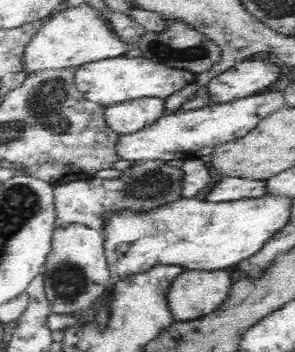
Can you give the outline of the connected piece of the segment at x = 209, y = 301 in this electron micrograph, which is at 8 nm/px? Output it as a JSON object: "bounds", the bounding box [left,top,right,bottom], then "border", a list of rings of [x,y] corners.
{"bounds":[168,269,233,321],"border":[[[187,269],[175,278],[168,298],[178,321],[192,321],[215,312],[229,298],[233,280],[225,269]]]}

